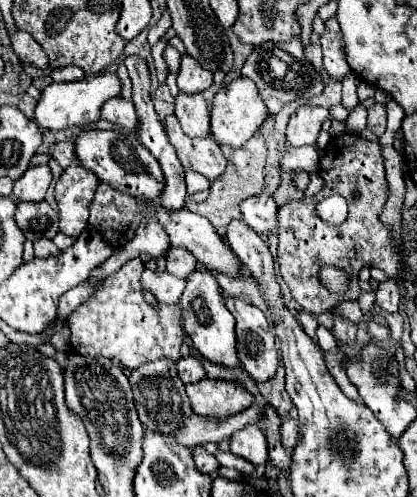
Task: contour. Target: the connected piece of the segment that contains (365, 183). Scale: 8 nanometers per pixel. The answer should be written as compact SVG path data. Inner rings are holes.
M342 133L334 139L330 139L324 155L320 157L320 177L324 179L324 187L318 195L314 197L304 197L300 201L290 201L286 205L280 207L278 211L278 221L280 221L280 229L278 229L278 263L280 263L280 273L286 281L286 285L290 287L294 299L304 307L304 311L308 313L326 313L330 309L334 309L338 303L342 301L356 301L358 299L358 291L346 291L342 295L334 295L328 289L324 289L320 285L318 279L318 269L322 265L338 265L342 269L346 269L348 277L354 277L354 281L358 283L356 275L365 267L378 267L382 269L388 277L396 277L396 273L400 273L400 255L392 251L392 241L388 237L388 229L384 229L384 225L380 223L380 209L386 201L386 177L384 177L384 159L380 157L380 145L378 141L370 141L366 137L362 137L360 133ZM330 193L338 193L348 201L348 219L342 225L328 225L324 221L320 221L316 217L316 203L322 201L326 195Z

